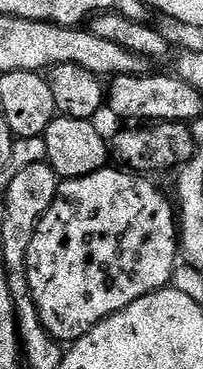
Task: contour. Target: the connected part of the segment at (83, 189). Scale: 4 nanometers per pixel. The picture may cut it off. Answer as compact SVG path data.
M106 168L96 170L82 178L70 178L62 181L57 188L57 195L51 204L51 208L47 208L36 223L33 238L29 241L27 248L27 256L25 257L25 280L29 283L29 296L33 299L39 320L43 324L43 328L52 338L57 339L62 344L72 344L78 342L87 332L91 332L91 328L95 328L104 318L110 318L115 312L119 312L123 308L127 308L131 304L135 304L135 300L139 300L148 294L154 294L156 290L166 289L170 285L169 282L173 278L173 269L176 268L177 262L179 266L179 223L175 213L175 206L172 201L165 199L165 194L157 186L152 186L148 182L148 177L142 176L140 173L130 172L128 169L112 170Z

